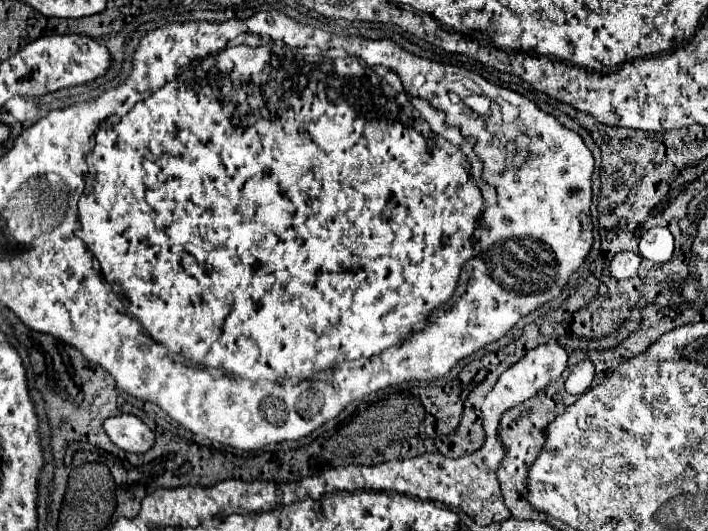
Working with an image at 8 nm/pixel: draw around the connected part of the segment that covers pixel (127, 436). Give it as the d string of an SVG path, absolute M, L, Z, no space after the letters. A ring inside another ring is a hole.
M136 415L108 417L104 429L112 443L122 443L122 449L130 453L146 453L154 445L154 433Z

